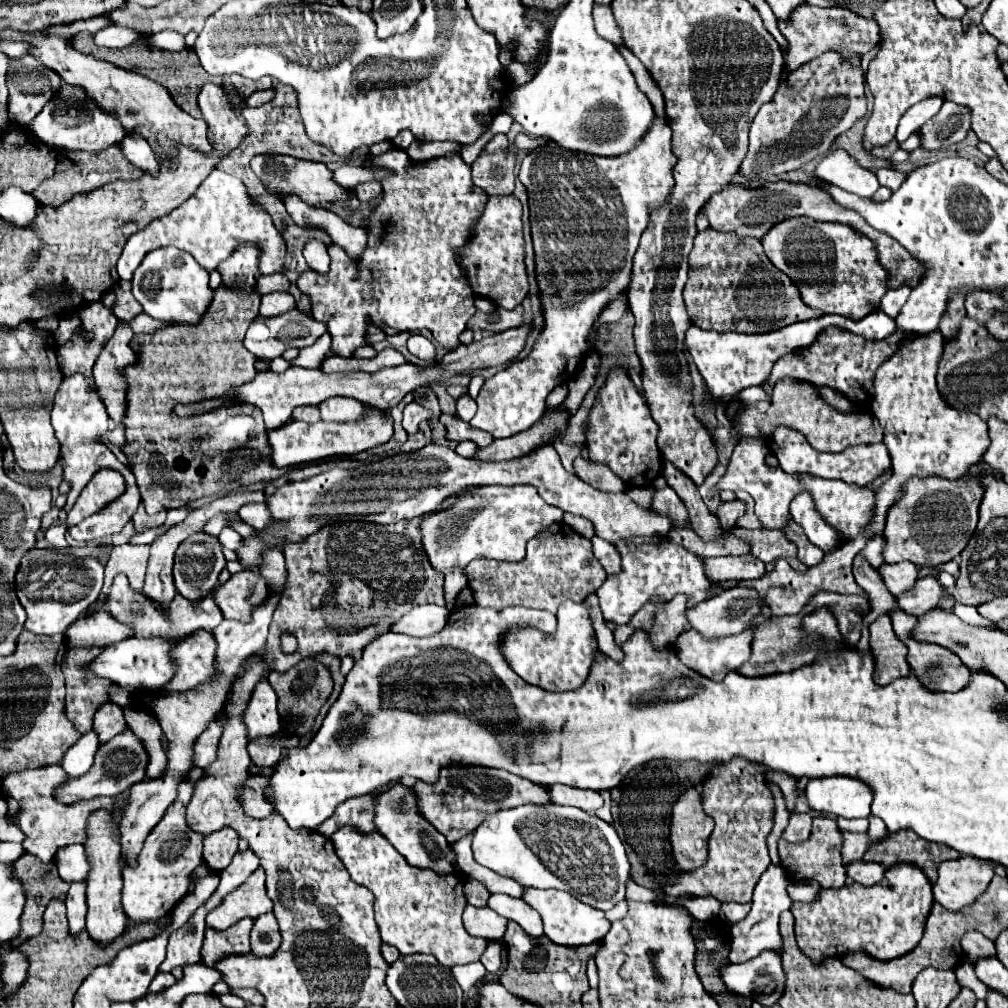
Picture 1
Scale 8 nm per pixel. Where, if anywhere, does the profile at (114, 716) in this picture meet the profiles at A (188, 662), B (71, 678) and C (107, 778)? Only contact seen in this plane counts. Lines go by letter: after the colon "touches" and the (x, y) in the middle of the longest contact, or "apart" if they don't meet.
A: apart
B: touches (96, 711)
C: touches (113, 737)

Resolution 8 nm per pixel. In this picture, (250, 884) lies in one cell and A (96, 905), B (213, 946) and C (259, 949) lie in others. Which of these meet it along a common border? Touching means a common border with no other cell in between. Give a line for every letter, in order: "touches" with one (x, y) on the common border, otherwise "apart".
A: apart
B: touches (230, 926)
C: touches (263, 913)

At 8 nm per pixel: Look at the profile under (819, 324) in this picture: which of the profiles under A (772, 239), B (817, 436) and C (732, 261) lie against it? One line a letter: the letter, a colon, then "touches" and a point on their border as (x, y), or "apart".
A: touches (862, 318)
B: touches (749, 386)
C: touches (757, 331)

